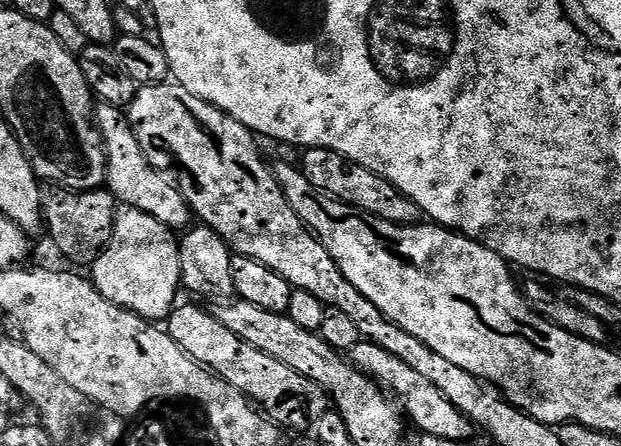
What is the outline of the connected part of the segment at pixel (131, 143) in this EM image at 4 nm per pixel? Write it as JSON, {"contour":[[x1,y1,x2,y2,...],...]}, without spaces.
{"contour":[[97,102,94,107,94,122,104,142,108,162,106,187,116,198,117,204,142,209,142,213,150,213,154,221,162,221,162,225,166,225,172,232,183,232,193,222,192,208,173,180,165,172,150,165,138,145,138,137,134,137,127,114,114,105]]}

